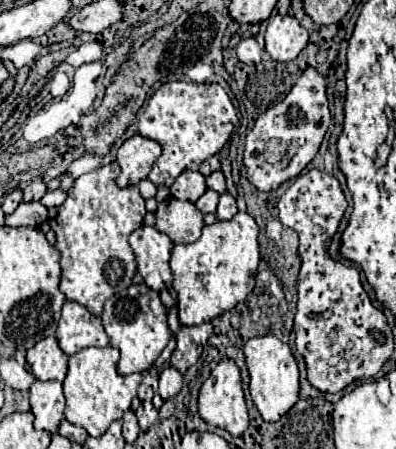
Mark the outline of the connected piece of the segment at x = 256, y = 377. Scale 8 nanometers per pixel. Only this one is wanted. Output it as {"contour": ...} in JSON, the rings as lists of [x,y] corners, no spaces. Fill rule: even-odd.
{"contour":[[[275,335],[253,337],[243,345],[245,365],[249,369],[249,393],[265,421],[279,421],[295,403],[299,395],[299,369],[287,343]]]}

